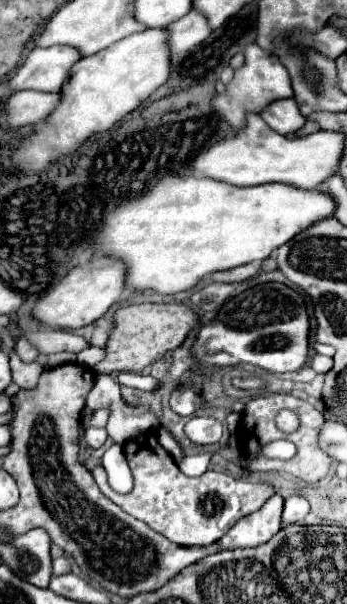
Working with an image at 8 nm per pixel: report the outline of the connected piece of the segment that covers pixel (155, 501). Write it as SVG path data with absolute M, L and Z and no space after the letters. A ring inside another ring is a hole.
M141 431L137 437L129 439L123 447L129 467L135 477L135 489L129 495L115 493L107 483L107 473L97 465L91 473L101 493L119 505L131 517L147 523L151 529L171 539L177 545L211 545L219 541L241 517L257 511L273 495L271 485L243 483L227 473L205 471L201 477L187 477L179 471L173 457L159 445L157 431ZM227 513L227 515L215 515ZM191 521L191 523L185 523Z

